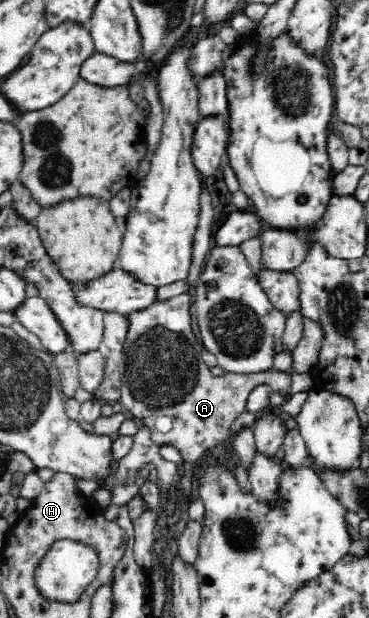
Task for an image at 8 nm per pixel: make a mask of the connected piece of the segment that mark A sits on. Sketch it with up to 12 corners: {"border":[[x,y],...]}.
{"border":[[181,293],[127,315],[123,411],[190,463],[231,437],[248,394],[289,391],[325,342],[264,373],[213,376]]}

